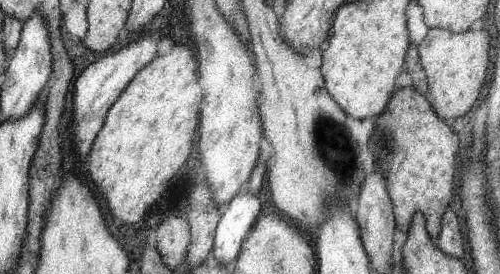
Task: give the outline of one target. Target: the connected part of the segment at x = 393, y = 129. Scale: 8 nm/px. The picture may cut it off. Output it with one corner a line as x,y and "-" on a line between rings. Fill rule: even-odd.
411,47
406,56
406,73
412,78
412,86
398,89
386,113
373,119
376,129
368,142
368,149
372,151
369,164
378,167
386,179
397,229
408,233
414,215
422,213
436,242
441,233
442,217
456,193
454,163
461,146
456,133
434,113
426,97
420,95
428,91
428,81
416,47

